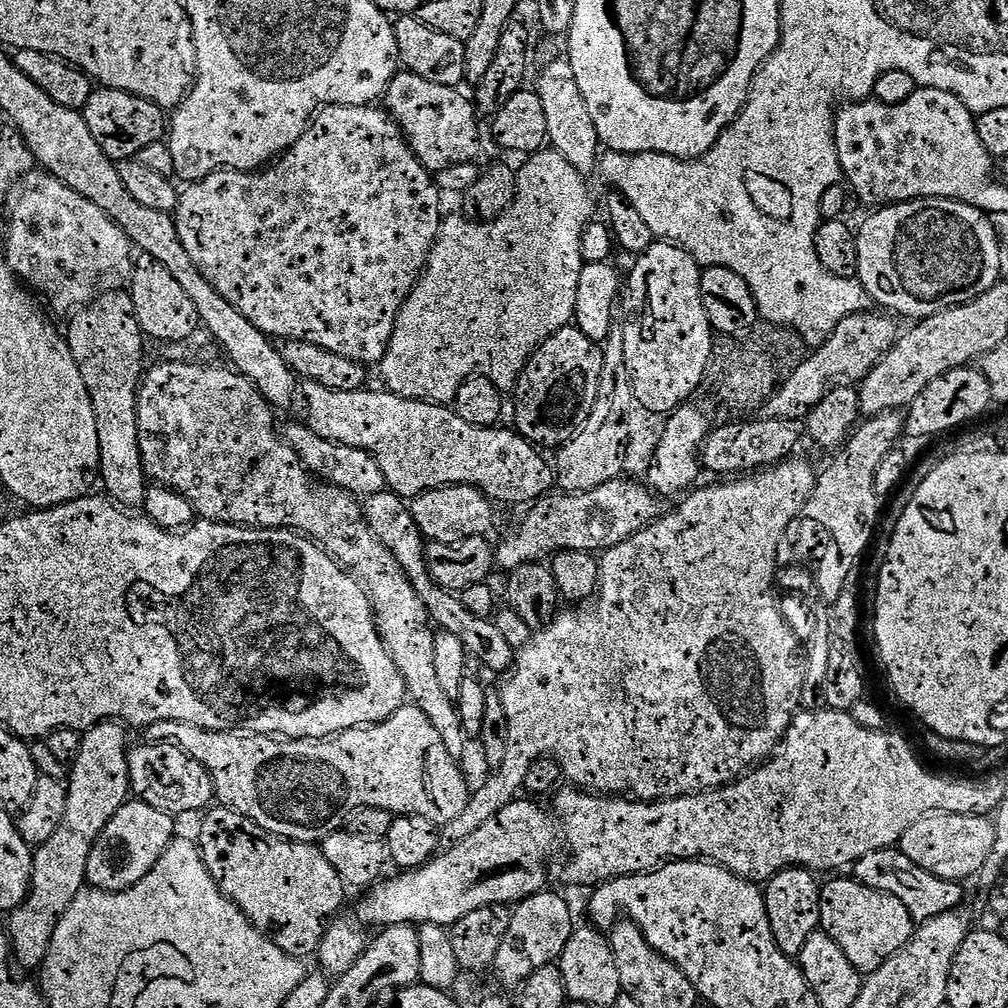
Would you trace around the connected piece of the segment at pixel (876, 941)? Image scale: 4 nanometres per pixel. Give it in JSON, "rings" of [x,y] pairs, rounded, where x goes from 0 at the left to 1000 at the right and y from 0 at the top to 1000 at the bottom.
{"rings":[[[847,871],[840,872],[816,874],[813,920],[843,950],[850,964],[870,964],[905,930],[907,914],[891,891],[852,877]]]}

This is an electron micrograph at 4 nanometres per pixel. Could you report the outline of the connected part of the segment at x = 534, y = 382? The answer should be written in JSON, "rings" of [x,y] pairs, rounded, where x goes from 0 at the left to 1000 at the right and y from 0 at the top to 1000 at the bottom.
{"rings":[[[561,323],[555,325],[549,333],[533,343],[527,350],[524,360],[512,376],[510,394],[512,393],[511,428],[520,436],[533,442],[557,439],[560,425],[572,416],[581,387],[582,375],[586,371],[587,337],[581,335],[574,325]]]}

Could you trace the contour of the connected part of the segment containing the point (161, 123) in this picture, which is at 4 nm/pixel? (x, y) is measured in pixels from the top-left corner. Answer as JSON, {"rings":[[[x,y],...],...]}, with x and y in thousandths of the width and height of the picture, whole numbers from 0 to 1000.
{"rings":[[[99,85],[92,89],[81,114],[93,141],[97,141],[97,145],[113,161],[136,156],[142,147],[160,139],[165,131],[165,115],[158,105],[134,95],[132,91],[116,87]]]}

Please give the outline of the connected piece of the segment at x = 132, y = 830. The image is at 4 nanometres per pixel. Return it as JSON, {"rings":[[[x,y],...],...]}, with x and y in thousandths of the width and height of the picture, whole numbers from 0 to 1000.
{"rings":[[[138,792],[128,793],[120,800],[111,813],[97,826],[87,848],[87,857],[82,861],[82,868],[95,883],[119,883],[124,880],[123,864],[130,857],[139,857],[146,851],[147,845],[154,846],[168,836],[171,825],[171,813],[166,805],[154,802]]]}

